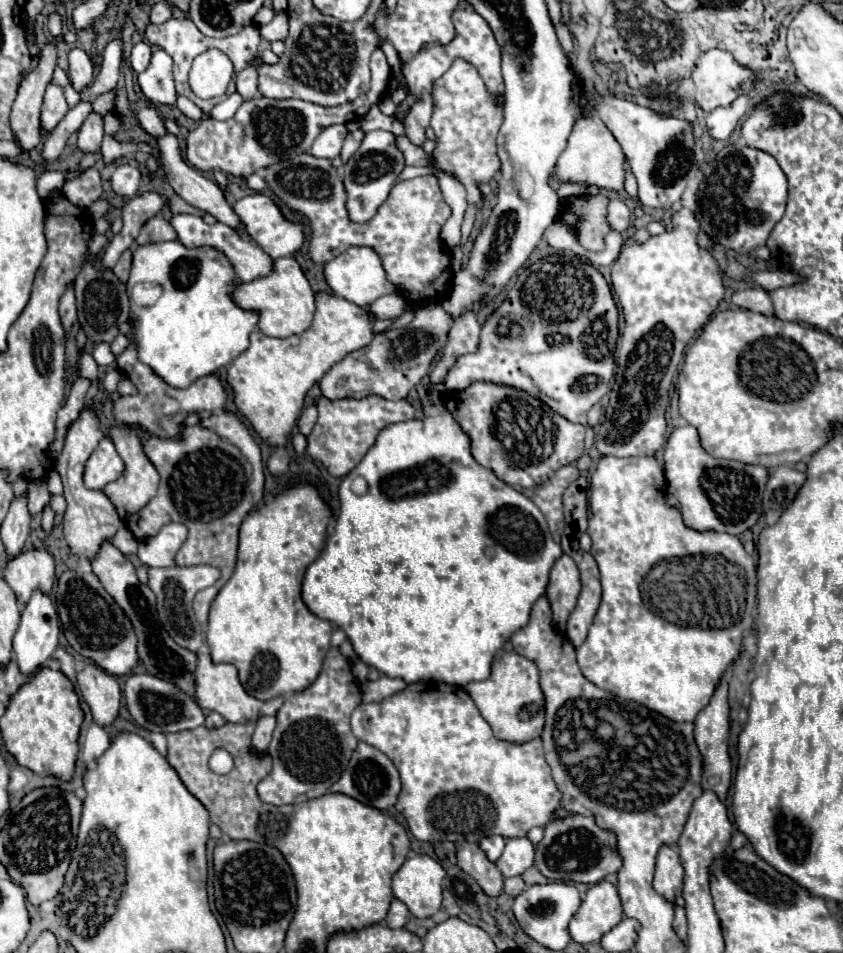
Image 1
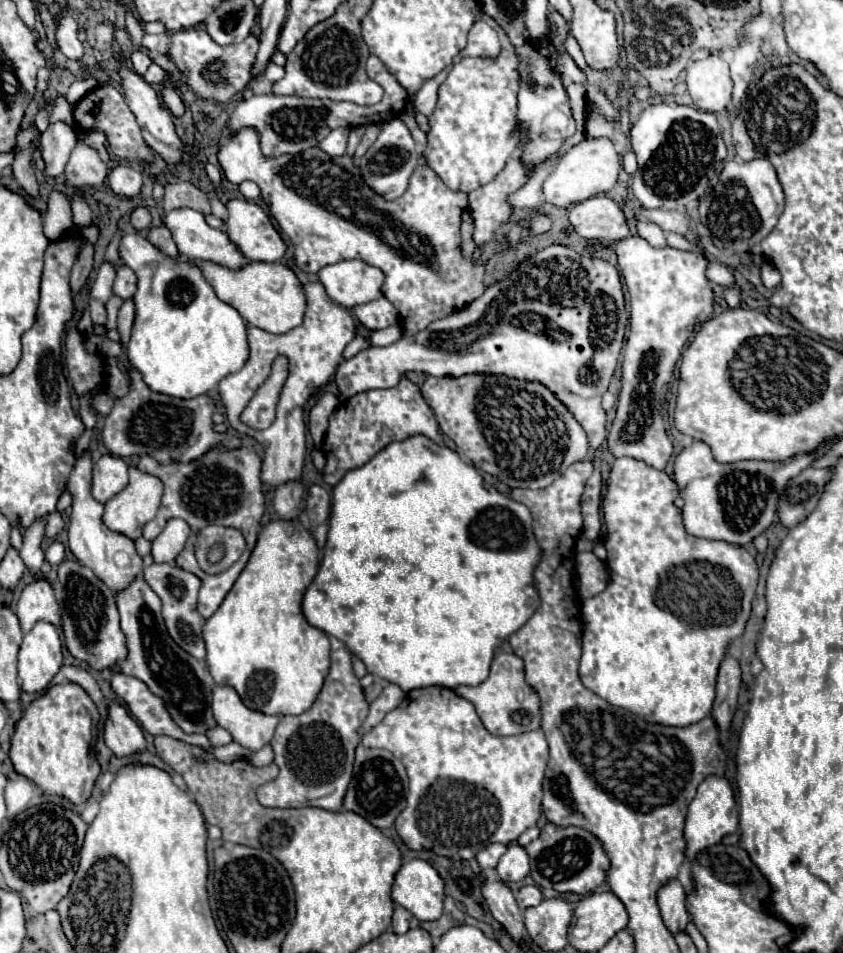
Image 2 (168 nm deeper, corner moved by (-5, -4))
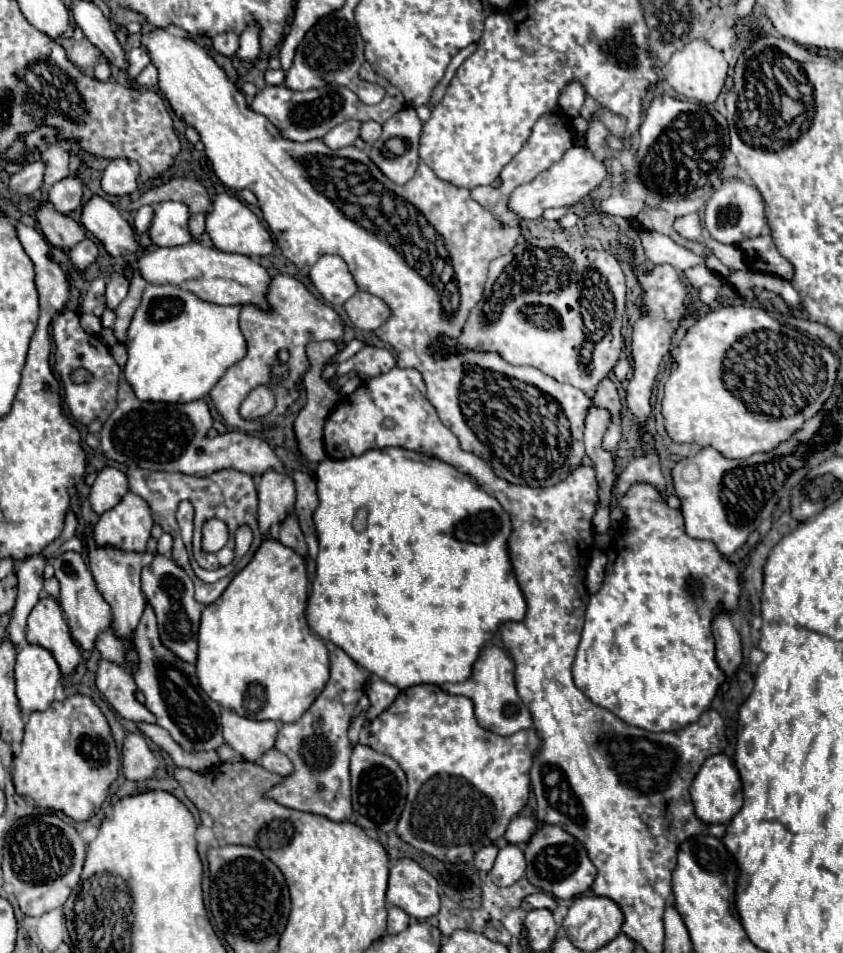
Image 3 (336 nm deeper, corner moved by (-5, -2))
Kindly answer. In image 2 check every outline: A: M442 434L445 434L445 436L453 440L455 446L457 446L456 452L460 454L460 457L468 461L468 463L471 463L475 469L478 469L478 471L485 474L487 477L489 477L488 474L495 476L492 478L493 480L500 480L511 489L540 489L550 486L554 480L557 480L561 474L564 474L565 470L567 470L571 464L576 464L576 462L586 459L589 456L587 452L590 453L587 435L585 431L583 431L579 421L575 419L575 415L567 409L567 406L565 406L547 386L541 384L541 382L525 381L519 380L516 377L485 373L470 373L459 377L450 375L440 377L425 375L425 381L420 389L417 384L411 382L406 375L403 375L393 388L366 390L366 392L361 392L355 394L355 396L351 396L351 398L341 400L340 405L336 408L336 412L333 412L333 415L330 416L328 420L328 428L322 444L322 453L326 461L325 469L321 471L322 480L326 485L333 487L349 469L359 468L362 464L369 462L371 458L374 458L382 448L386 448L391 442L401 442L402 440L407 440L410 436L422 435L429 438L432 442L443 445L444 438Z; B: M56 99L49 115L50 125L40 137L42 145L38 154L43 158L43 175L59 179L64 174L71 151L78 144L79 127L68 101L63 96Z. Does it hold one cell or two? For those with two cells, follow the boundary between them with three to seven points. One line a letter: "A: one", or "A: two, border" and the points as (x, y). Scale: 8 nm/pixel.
A: two, border (421, 388), (424, 400), (432, 409), (439, 430), (442, 433)
B: two, border (50, 124), (56, 121), (63, 121), (76, 132)

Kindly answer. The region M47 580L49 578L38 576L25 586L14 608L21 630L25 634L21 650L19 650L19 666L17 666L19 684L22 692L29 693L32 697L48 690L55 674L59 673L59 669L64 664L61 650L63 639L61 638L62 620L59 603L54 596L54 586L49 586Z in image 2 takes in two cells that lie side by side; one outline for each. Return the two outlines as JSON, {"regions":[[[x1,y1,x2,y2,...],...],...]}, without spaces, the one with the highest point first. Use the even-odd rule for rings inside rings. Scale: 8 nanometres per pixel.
{"regions":[[[36,577,20,594,21,597,14,611,24,633,29,633,40,622,53,624,57,629,62,629,61,613,59,603,54,596,54,586,49,586,47,580,49,580,47,577]],[[37,623,29,633,24,633,19,650,19,684,22,692,35,697,51,685,55,674,62,668,61,630,53,624]]]}

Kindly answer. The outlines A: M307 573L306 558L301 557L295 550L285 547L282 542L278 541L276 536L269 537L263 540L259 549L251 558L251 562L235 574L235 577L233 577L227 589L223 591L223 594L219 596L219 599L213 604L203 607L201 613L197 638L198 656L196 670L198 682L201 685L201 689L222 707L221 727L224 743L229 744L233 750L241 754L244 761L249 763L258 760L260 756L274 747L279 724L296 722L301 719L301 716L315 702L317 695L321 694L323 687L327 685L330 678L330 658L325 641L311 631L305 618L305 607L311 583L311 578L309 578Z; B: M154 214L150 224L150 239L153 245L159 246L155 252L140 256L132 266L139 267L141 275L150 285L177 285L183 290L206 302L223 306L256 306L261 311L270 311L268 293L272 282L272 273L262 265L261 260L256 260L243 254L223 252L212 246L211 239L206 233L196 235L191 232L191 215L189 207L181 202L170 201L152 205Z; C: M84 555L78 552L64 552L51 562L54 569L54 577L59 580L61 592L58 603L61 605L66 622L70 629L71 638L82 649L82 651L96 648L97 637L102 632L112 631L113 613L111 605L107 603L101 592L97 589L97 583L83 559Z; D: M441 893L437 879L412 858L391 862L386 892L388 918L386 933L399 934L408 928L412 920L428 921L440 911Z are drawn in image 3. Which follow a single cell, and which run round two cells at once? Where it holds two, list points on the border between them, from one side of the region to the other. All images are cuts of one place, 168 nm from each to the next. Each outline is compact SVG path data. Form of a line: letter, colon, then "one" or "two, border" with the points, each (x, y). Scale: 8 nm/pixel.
A: two, border (222, 709), (234, 709), (244, 717), (272, 719), (279, 723)
B: two, border (211, 245), (206, 242), (190, 241), (181, 245), (159, 247)
C: one
D: two, border (388, 905), (400, 907), (411, 920)

